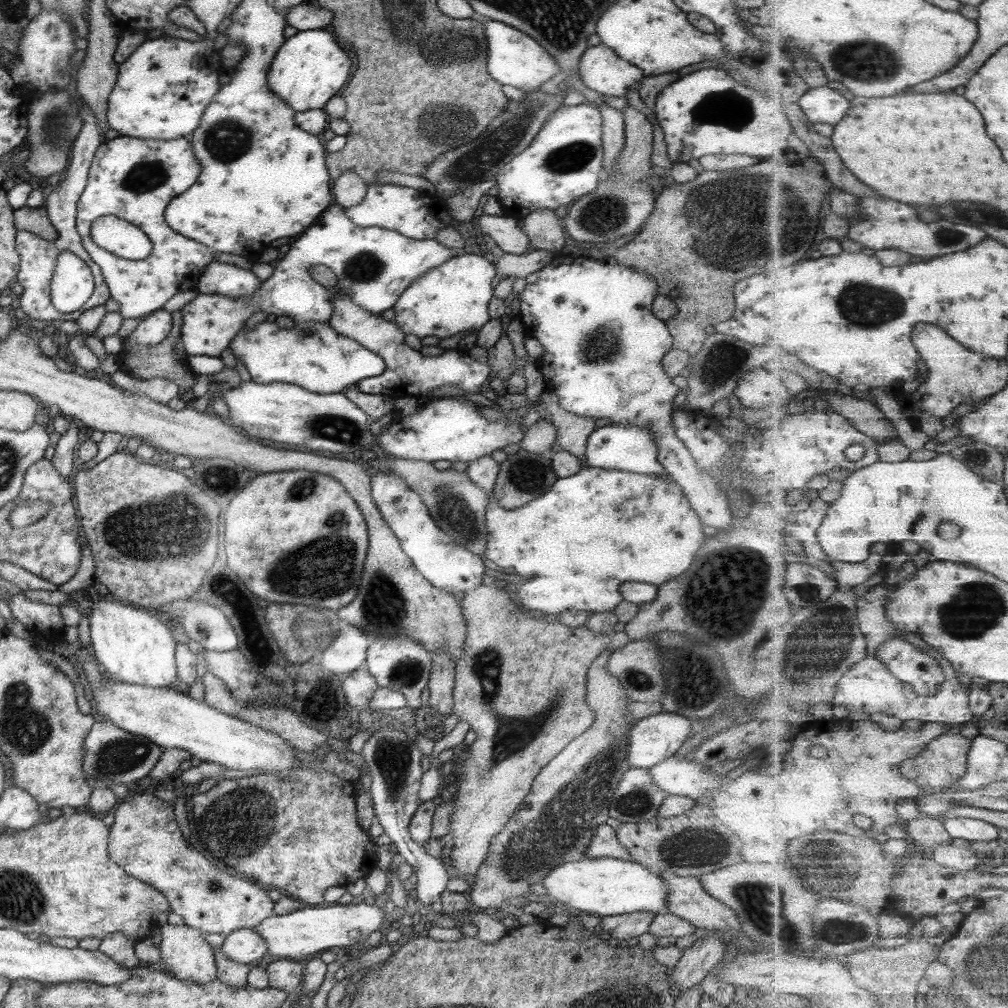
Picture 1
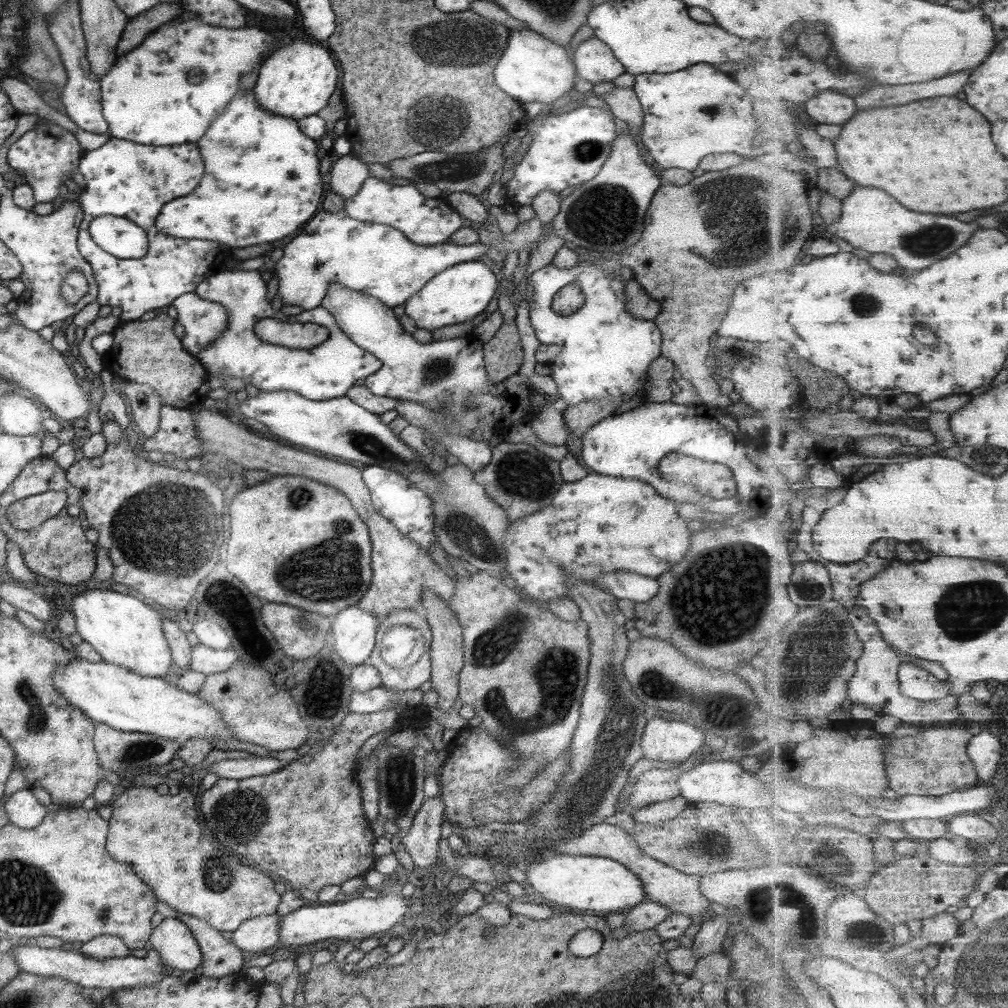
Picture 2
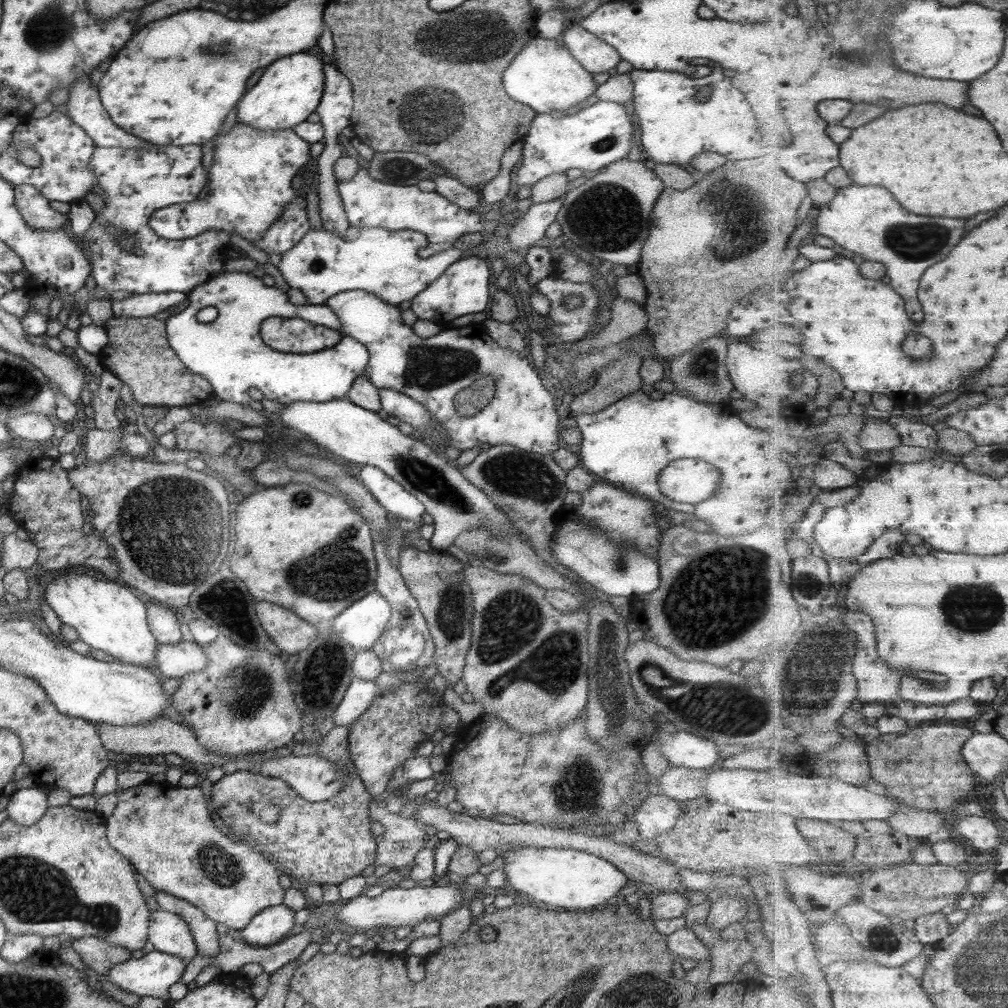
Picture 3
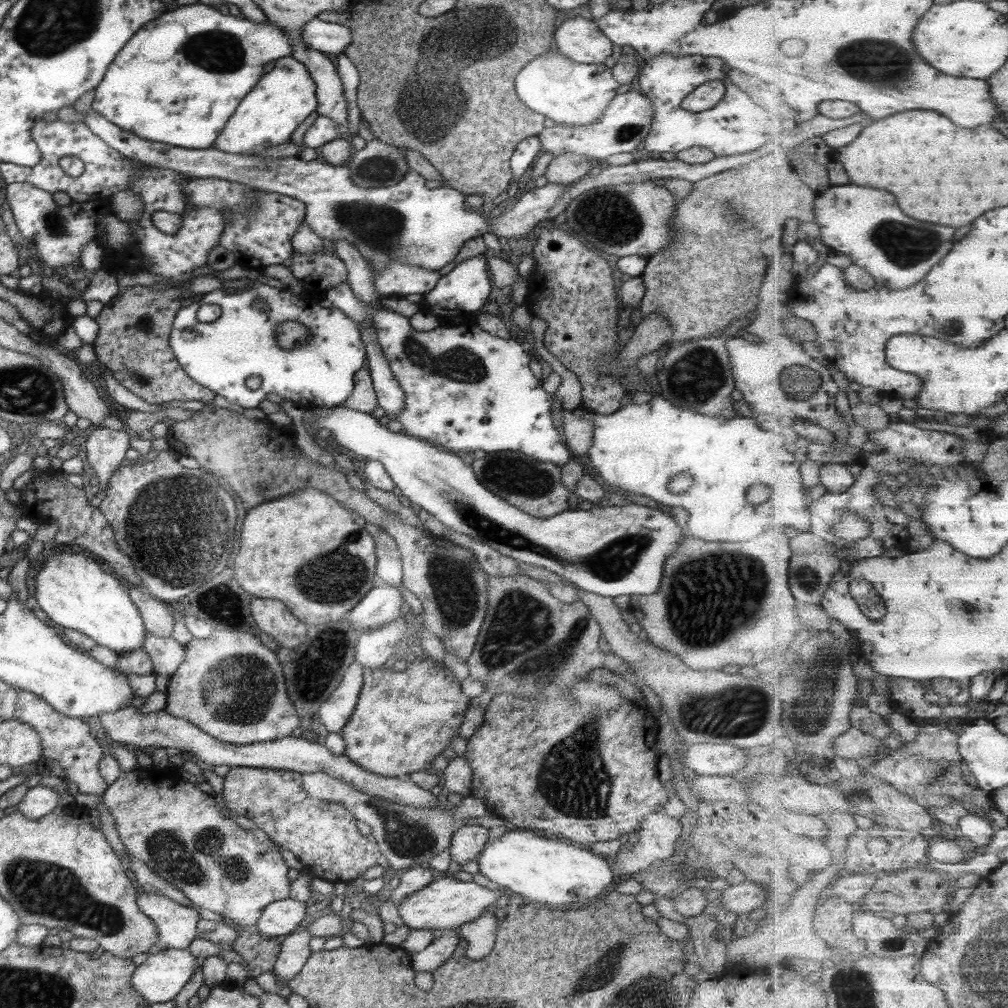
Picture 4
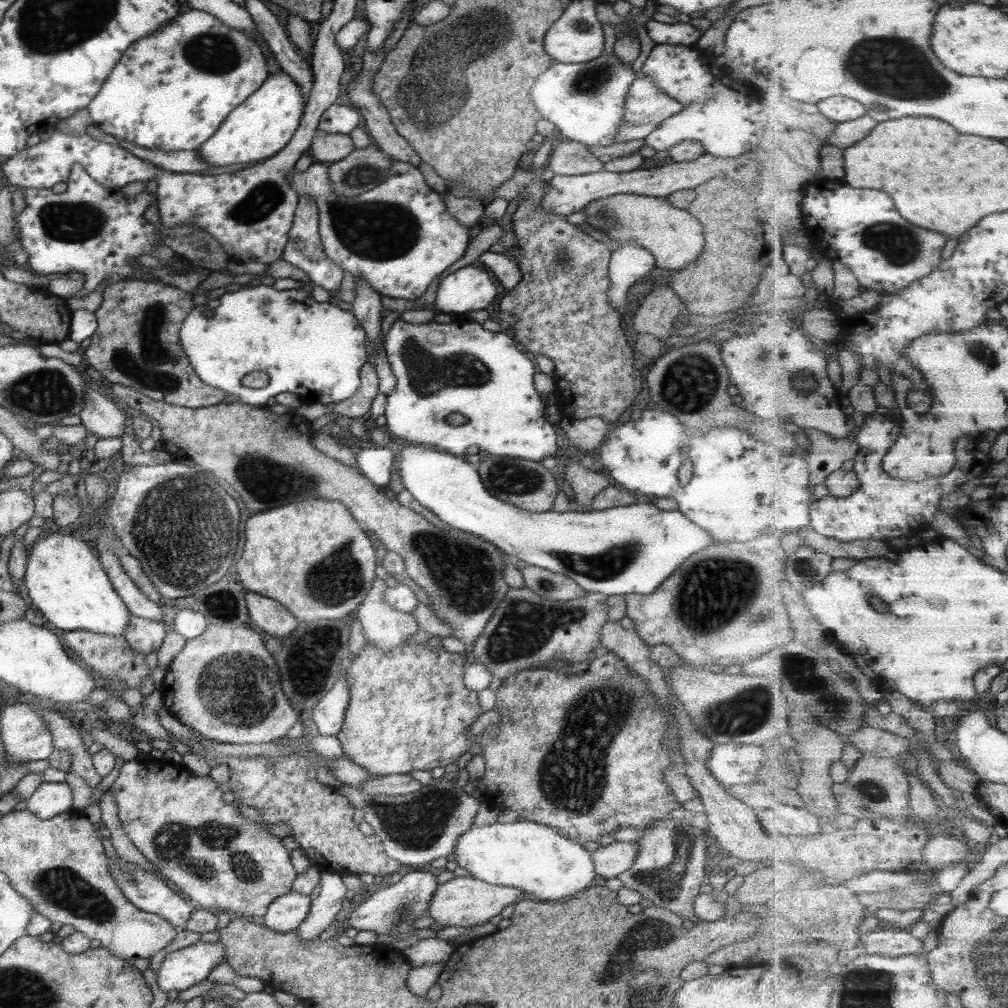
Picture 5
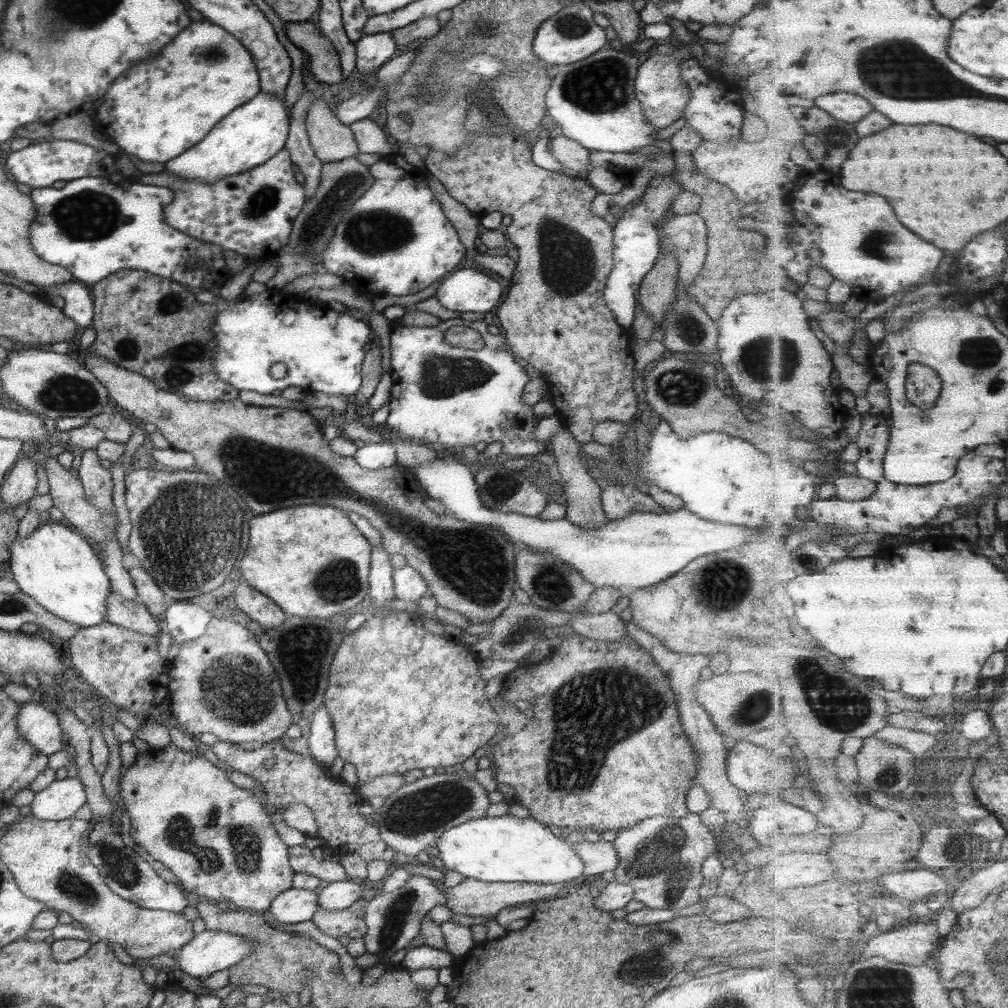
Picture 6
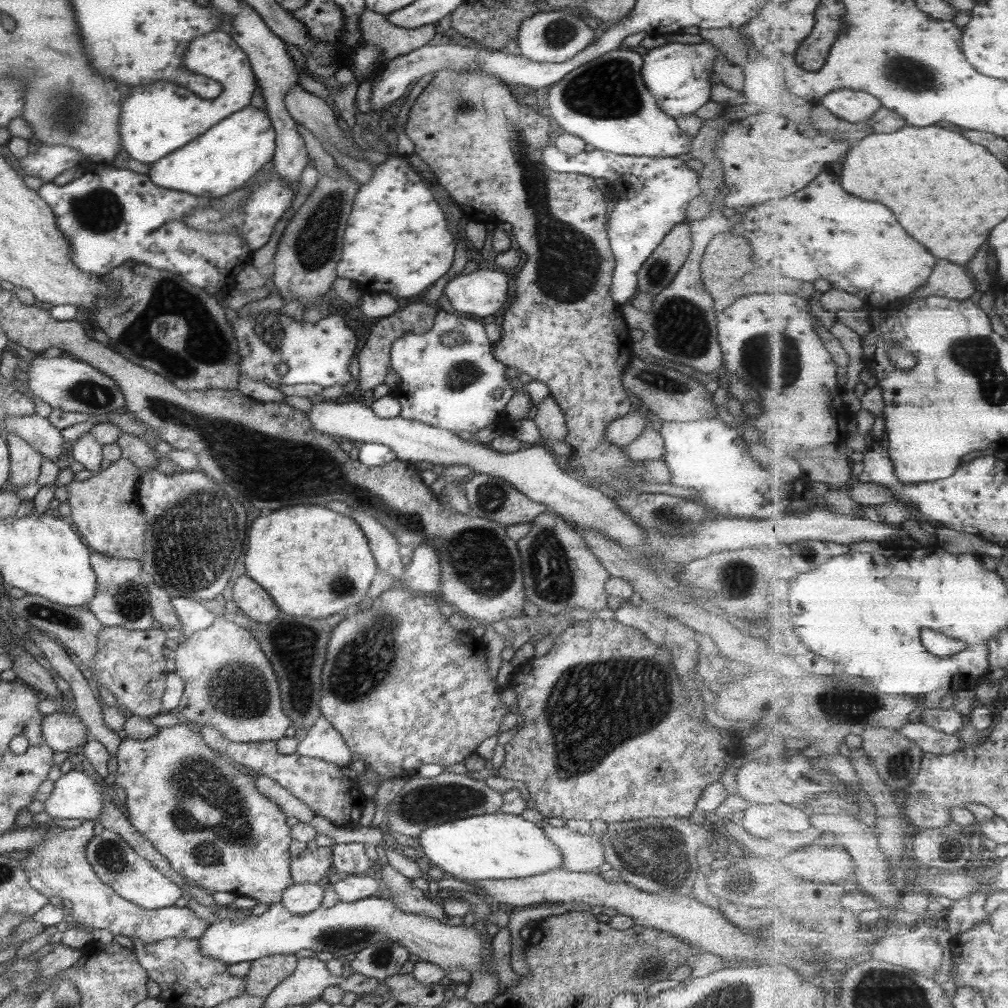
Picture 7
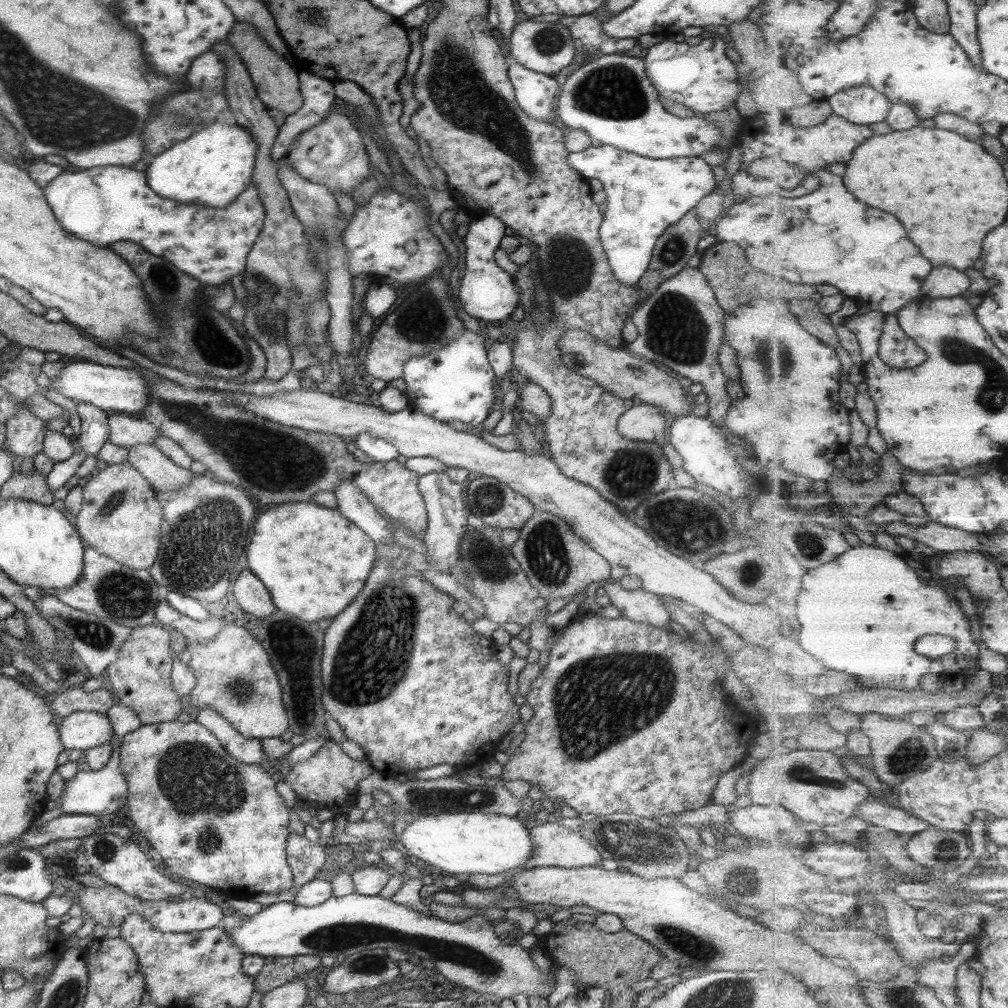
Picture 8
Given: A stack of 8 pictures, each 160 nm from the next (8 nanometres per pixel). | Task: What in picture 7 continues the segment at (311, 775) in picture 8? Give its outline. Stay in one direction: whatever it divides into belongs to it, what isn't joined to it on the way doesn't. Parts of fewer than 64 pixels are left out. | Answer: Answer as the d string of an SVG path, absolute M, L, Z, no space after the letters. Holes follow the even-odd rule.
M205 723L198 732L211 750L221 753L231 762L234 761L247 766L259 775L265 775L274 780L281 788L288 790L295 798L302 800L318 817L325 817L331 824L340 827L358 824L359 815L368 799L359 790L361 782L346 777L340 766L295 753L279 754L276 751L275 741L231 742L209 723Z

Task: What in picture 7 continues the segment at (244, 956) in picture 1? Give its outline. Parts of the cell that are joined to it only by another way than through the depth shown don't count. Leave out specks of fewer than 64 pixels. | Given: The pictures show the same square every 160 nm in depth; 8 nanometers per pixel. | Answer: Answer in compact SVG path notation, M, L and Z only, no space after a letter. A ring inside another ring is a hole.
M293 884L281 894L280 904L293 916L305 916L317 911L323 901L324 886L317 884Z

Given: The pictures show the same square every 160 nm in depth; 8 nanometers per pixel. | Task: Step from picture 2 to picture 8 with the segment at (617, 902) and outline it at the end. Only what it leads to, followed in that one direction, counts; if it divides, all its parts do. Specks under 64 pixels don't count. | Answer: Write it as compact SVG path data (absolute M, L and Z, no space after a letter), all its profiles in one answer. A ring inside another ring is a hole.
M438 812L410 820L397 836L398 846L411 859L419 859L460 878L471 874L495 875L517 870L533 854L533 843L522 818L482 812Z

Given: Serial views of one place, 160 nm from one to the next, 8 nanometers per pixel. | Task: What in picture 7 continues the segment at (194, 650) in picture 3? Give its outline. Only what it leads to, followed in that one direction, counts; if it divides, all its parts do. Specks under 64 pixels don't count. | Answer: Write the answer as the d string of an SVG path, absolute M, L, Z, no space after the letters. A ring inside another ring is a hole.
M91 551L88 558L95 577L95 592L86 602L86 608L104 626L119 626L127 630L145 630L156 626L149 599L149 578L141 572L141 562L128 558L113 558Z

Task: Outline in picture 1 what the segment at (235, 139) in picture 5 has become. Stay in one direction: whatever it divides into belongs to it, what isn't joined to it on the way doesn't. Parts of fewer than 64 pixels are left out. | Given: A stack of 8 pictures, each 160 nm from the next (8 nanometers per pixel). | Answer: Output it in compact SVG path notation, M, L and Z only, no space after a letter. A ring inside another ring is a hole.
M301 30L286 38L275 51L266 85L294 112L322 109L324 104L344 86L349 78L350 55L336 43L331 30Z

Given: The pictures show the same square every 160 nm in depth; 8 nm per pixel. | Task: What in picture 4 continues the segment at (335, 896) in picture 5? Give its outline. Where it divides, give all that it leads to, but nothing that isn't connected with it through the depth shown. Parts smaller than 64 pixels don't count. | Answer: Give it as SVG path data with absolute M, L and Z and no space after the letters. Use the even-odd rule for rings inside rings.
M297 927L286 935L272 965L271 979L277 986L286 986L287 982L301 971L311 953L309 946L311 939L312 936L307 927Z

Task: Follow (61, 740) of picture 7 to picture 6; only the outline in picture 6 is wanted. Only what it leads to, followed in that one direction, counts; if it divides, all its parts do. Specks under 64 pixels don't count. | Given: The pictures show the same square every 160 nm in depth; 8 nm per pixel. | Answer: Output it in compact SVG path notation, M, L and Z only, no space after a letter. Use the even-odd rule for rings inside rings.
M35 701L20 704L16 716L18 733L39 753L49 756L61 748L62 730L58 718Z

